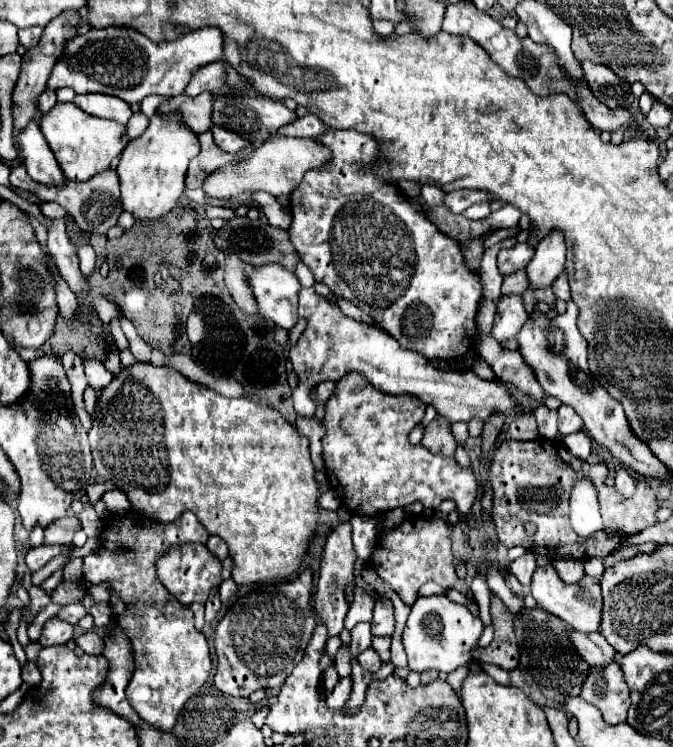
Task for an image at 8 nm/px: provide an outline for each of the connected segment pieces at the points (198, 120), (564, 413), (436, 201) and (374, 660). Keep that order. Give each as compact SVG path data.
M200 93L198 97L188 97L188 95L178 95L172 97L168 103L160 107L162 113L170 111L180 111L184 117L184 123L194 131L194 133L206 133L212 129L210 121L210 109L212 109L214 97L210 93Z
M562 405L558 409L558 427L560 427L560 435L570 435L574 431L580 431L584 425L582 425L582 417L578 417L578 413L570 405Z
M424 185L422 187L422 197L430 207L436 207L436 205L442 205L444 193L442 193L442 189L438 189L434 185Z
M372 647L358 655L358 663L360 663L366 671L370 671L370 673L376 673L376 671L382 667L382 661L380 661L378 653L376 653Z

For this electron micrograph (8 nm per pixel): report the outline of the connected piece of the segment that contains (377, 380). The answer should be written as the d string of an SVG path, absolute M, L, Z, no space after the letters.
M314 287L300 291L298 315L306 317L308 325L300 335L296 347L290 351L292 367L298 377L298 389L294 389L294 409L298 417L314 413L316 405L310 399L310 389L322 381L340 381L348 373L362 373L376 389L392 395L412 395L434 405L438 415L444 415L452 423L456 421L486 421L490 415L502 415L506 419L518 419L528 413L508 387L500 381L484 381L474 371L440 371L420 353L406 351L380 327L370 327L362 321L346 317L338 307L330 305L326 297L318 295Z

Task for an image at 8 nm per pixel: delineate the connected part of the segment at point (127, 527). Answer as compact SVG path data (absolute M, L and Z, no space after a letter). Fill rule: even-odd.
M128 511L124 515L110 515L102 527L100 533L100 547L98 551L90 553L84 557L84 581L92 585L106 583L110 587L110 605L114 611L116 625L126 633L132 645L134 653L134 675L126 687L126 697L134 711L154 725L160 731L172 731L180 709L184 703L206 683L210 675L210 649L204 633L200 633L194 627L194 615L190 607L184 607L174 599L158 581L156 577L156 559L160 549L158 547L170 547L170 545L182 545L182 543L206 543L208 533L206 529L198 523L196 515L186 511L182 513L176 521L172 523L160 523L160 521L150 521L148 517L142 517L142 513Z

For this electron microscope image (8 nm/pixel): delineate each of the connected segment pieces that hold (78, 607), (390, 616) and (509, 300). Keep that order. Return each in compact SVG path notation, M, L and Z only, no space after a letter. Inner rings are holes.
M78 601L78 603L70 603L70 605L64 605L60 611L58 611L58 619L62 619L62 621L68 621L70 625L76 625L82 617L86 615L86 611L84 611L84 605Z
M378 599L374 607L372 635L392 635L394 631L394 611L390 599Z
M504 295L498 301L498 313L494 319L492 335L500 343L514 339L526 321L528 321L528 313L522 305L522 297L520 295Z

